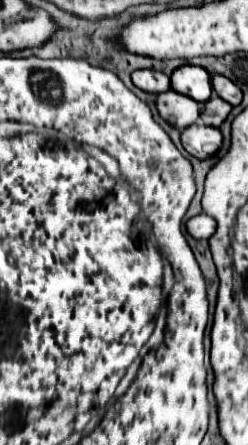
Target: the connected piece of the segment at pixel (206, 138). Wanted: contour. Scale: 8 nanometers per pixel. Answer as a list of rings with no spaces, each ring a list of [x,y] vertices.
[[[190,125],[182,131],[184,149],[196,159],[208,159],[222,147],[222,133],[208,125]]]

